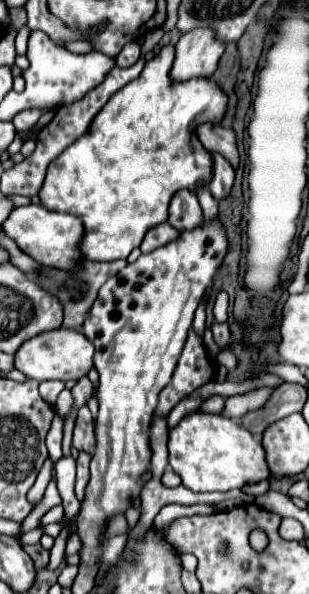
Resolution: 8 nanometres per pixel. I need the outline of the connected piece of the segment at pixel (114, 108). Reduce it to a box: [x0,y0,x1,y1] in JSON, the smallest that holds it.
[39,45,227,261]

